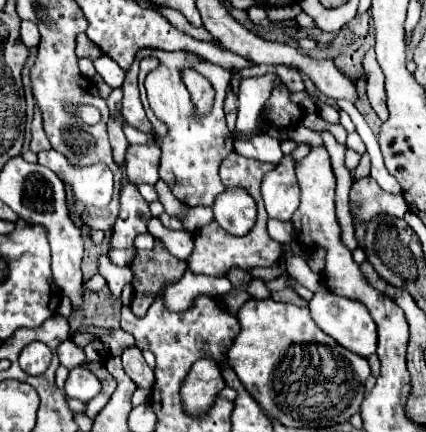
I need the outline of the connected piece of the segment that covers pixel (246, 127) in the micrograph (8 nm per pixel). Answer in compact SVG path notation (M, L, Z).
M266 74L260 78L240 78L236 130L244 132L244 138L250 138L254 136L252 132L260 130L258 126L260 110L264 108L276 84L280 84L280 78L276 74Z

